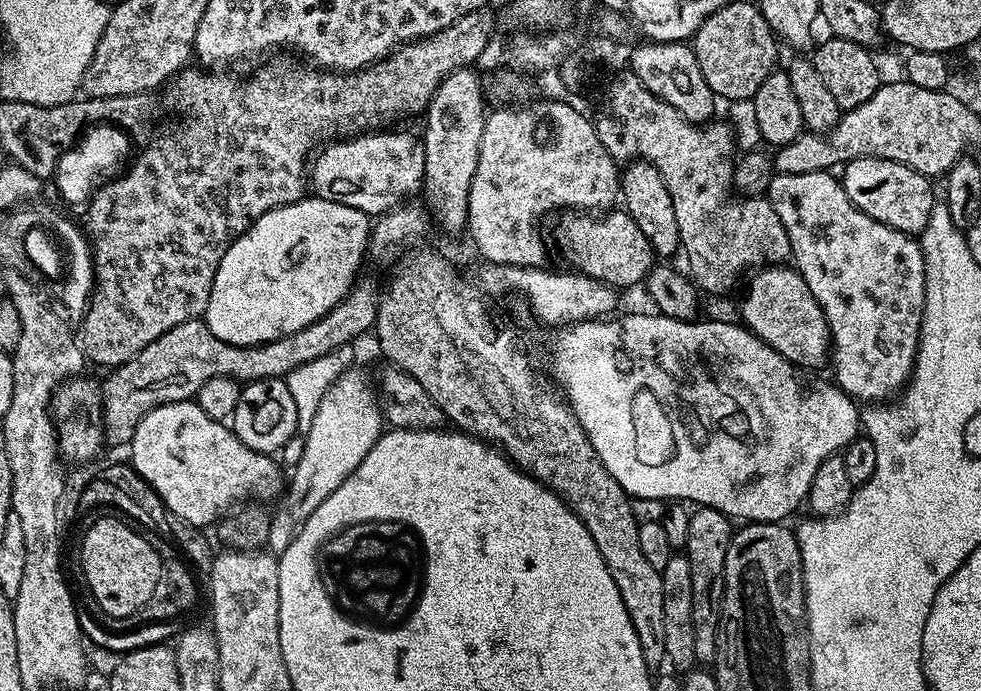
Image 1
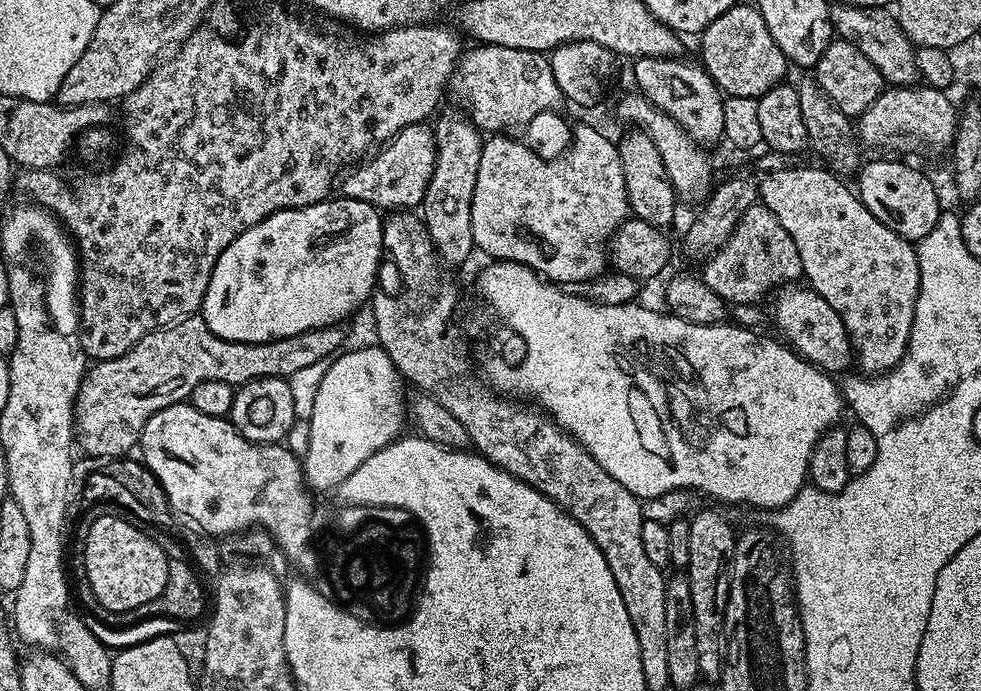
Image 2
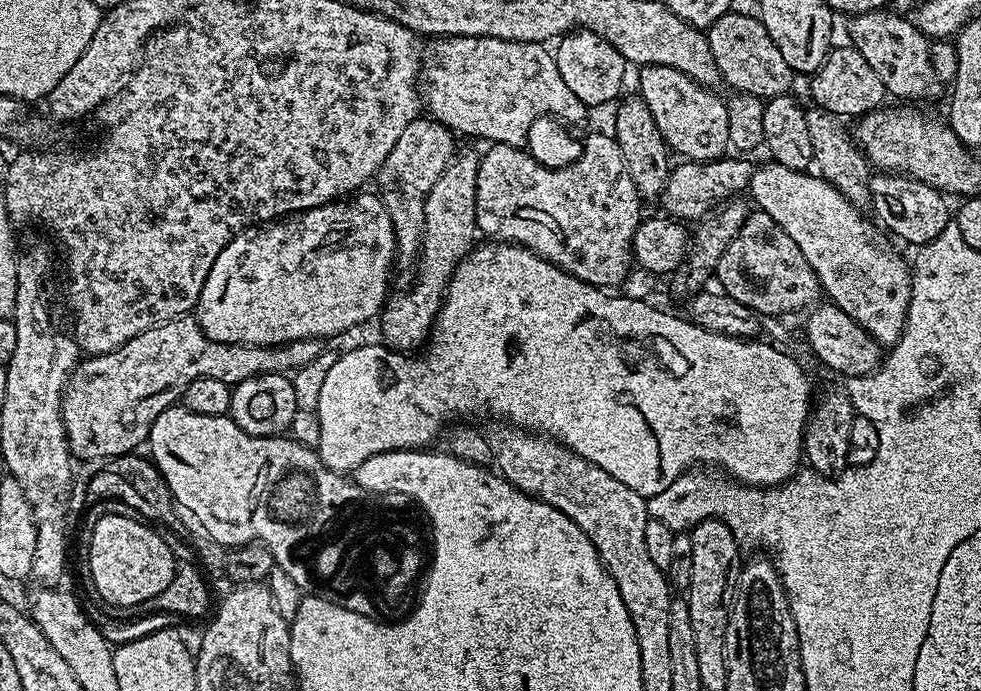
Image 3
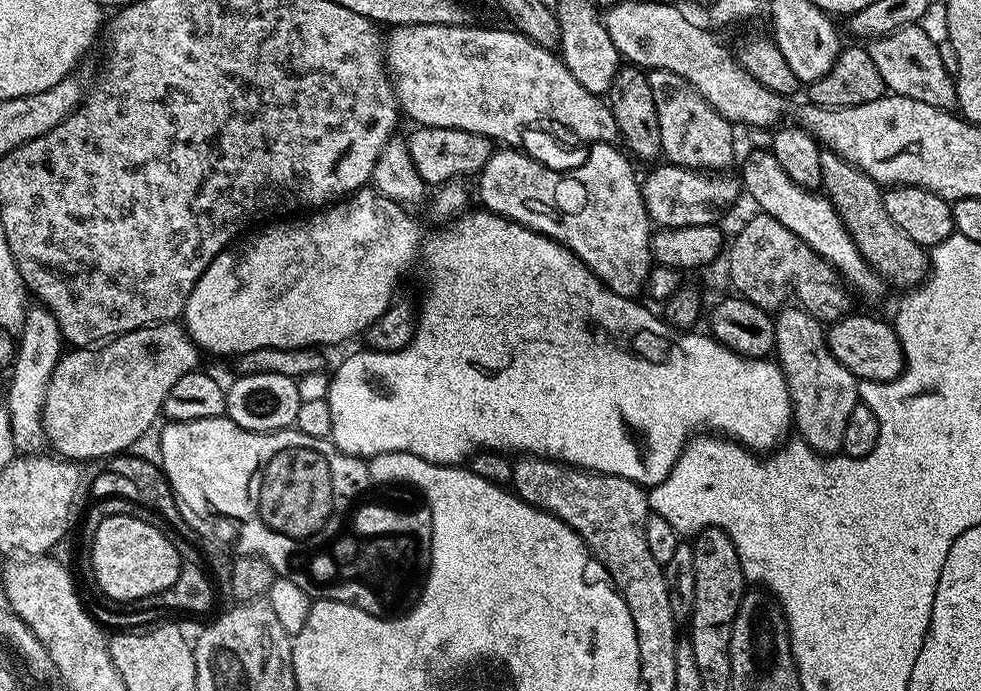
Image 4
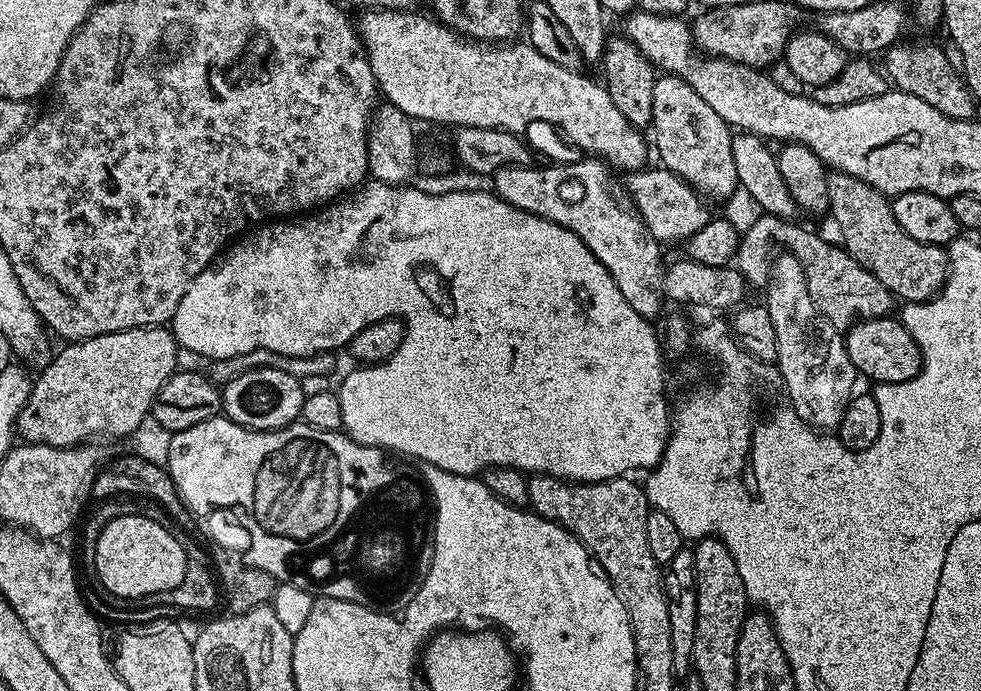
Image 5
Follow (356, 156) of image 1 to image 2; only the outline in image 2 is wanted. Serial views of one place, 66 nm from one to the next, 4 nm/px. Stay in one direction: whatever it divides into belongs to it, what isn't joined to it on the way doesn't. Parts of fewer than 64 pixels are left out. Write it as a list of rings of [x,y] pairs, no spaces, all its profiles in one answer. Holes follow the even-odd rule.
[[[411,124],[392,137],[375,154],[349,167],[343,173],[344,181],[342,176],[338,188],[344,191],[341,193],[347,199],[370,202],[381,210],[412,210],[423,205],[426,186],[434,174],[435,165],[436,137],[433,129],[424,124]]]

